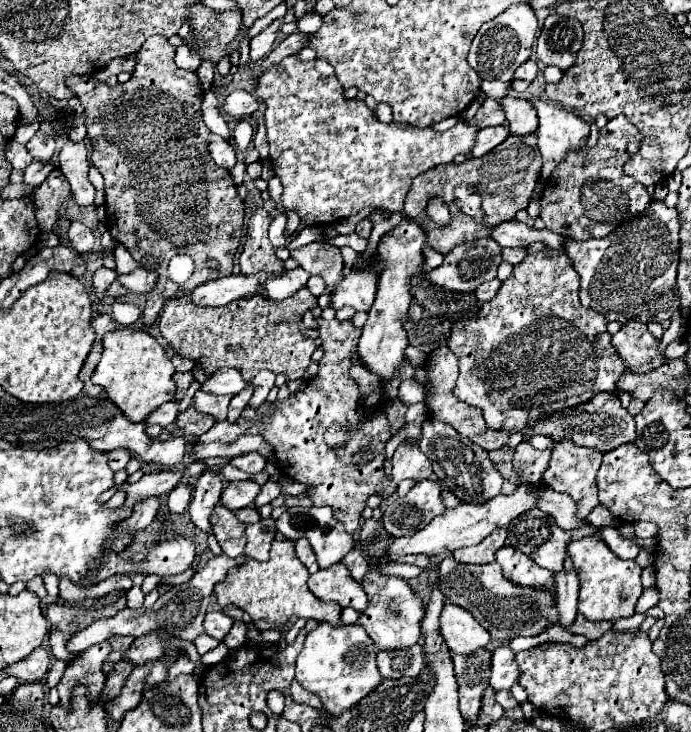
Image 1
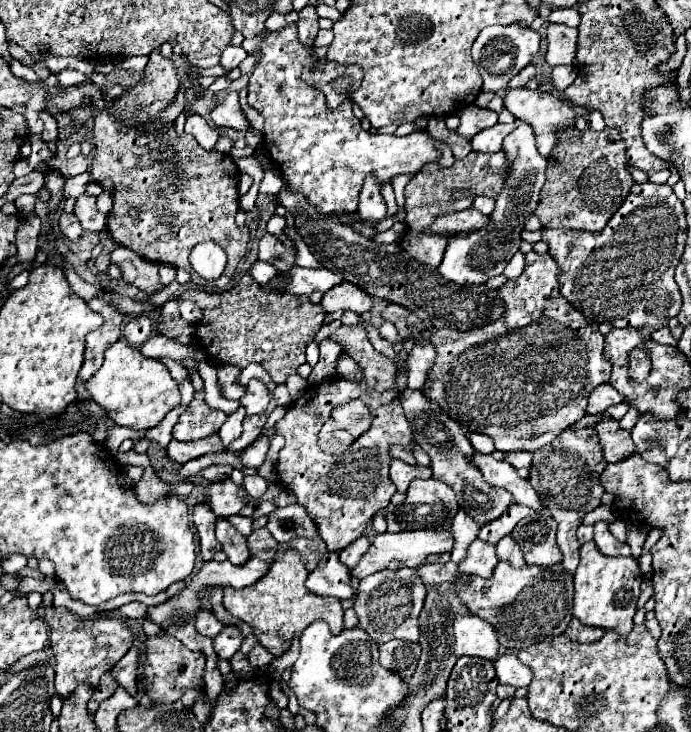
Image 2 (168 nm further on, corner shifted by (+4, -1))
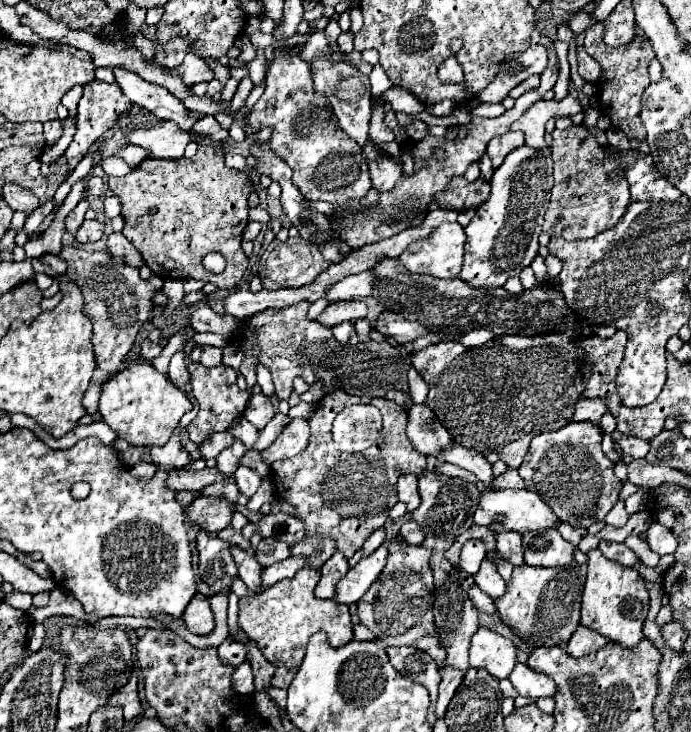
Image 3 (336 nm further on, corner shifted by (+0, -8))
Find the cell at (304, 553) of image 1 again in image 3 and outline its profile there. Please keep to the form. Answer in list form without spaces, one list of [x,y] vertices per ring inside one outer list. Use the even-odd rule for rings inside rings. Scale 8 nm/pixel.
[[[311,536],[291,546],[291,554],[305,558],[309,566],[315,570],[319,570],[331,558],[333,552],[335,552],[335,542],[323,536]]]

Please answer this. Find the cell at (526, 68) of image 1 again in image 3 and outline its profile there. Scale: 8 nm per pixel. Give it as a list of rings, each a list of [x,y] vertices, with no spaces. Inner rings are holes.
[[[529,76],[529,78],[523,80],[515,90],[511,90],[509,96],[511,96],[511,98],[519,98],[519,96],[525,94],[527,90],[535,90],[537,86],[539,86],[539,76]]]

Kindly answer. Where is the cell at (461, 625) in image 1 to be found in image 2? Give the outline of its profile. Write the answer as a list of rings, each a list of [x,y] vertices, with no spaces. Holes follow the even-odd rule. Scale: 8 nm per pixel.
[[[457,615],[455,619],[455,655],[491,659],[499,657],[499,637],[495,627],[475,615]]]

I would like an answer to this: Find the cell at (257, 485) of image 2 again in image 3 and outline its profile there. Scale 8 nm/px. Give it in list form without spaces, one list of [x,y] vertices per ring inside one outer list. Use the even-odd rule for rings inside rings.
[[[239,466],[239,468],[235,470],[233,478],[235,478],[239,490],[241,490],[247,498],[251,498],[251,496],[257,492],[259,484],[261,484],[261,478],[259,478],[251,468],[245,468],[245,466]]]

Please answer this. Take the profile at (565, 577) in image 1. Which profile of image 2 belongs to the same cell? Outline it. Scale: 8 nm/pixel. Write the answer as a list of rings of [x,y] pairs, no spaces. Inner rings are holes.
[[[579,429],[579,431],[563,431],[551,445],[545,445],[543,449],[533,453],[531,463],[531,475],[529,483],[539,493],[539,499],[547,503],[549,515],[557,521],[557,543],[563,551],[563,567],[573,573],[579,565],[579,547],[577,541],[577,527],[581,525],[585,513],[593,511],[601,505],[601,497],[605,493],[599,477],[603,469],[607,467],[607,461],[603,457],[599,437],[595,435],[595,429]]]

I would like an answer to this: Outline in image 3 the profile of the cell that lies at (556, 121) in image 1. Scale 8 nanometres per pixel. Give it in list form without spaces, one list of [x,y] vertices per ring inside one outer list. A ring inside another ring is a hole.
[[[565,96],[563,100],[539,100],[535,102],[513,126],[511,130],[521,130],[525,134],[525,144],[531,148],[547,148],[545,142],[545,124],[551,118],[563,118],[563,116],[575,116],[583,110],[577,98]]]

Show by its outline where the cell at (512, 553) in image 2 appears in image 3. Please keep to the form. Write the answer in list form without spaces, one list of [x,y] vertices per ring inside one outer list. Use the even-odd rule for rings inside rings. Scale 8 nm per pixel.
[[[499,532],[497,534],[497,550],[501,552],[507,562],[513,566],[523,566],[523,546],[521,546],[521,536],[517,532]]]

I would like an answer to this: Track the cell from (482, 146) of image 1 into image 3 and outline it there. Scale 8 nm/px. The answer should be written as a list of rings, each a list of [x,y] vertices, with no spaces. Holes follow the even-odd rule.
[[[507,132],[503,136],[493,138],[489,142],[489,146],[487,146],[487,154],[489,154],[491,162],[493,162],[493,168],[499,168],[501,162],[503,162],[503,158],[507,156],[507,152],[511,148],[515,148],[515,146],[521,146],[521,144],[523,144],[521,132]]]

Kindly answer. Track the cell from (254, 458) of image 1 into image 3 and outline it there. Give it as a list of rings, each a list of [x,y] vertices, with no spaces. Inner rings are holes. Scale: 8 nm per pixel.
[[[303,418],[291,420],[285,426],[285,430],[279,434],[279,438],[267,450],[263,450],[263,462],[271,466],[277,460],[297,456],[307,446],[307,442],[309,442],[307,420]]]

